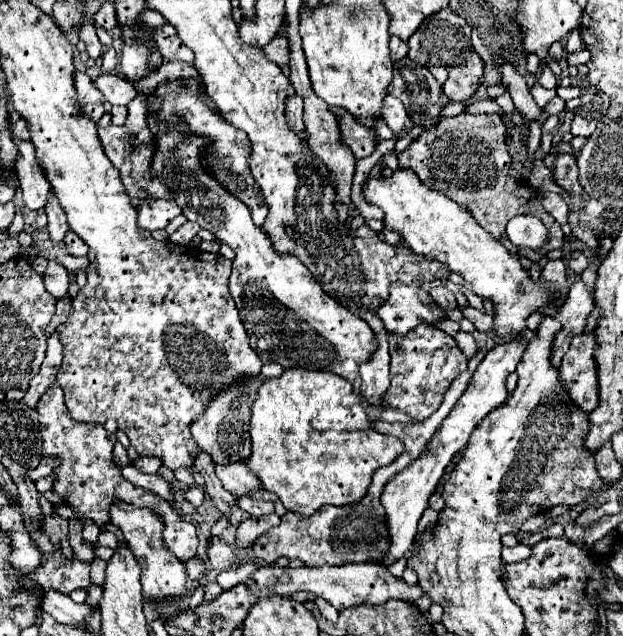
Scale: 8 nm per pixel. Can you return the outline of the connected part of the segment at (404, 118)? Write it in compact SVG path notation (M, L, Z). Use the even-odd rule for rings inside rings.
M388 95L388 97L384 99L382 119L384 119L384 123L386 123L392 131L396 131L396 133L404 131L404 133L408 135L408 133L412 131L412 127L414 127L414 123L410 121L408 113L404 111L404 105L400 103L400 99L396 99L396 97L392 97L392 95Z

